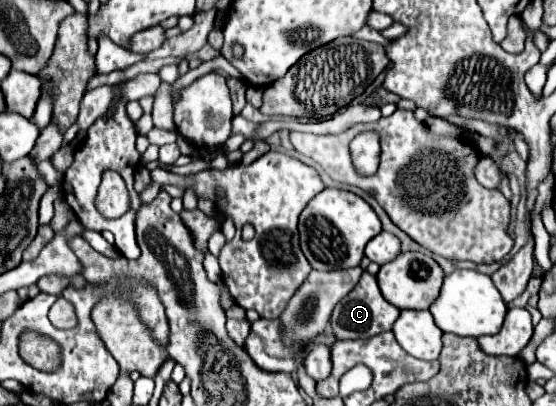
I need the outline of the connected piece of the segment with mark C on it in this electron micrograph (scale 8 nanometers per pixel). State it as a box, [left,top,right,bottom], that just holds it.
[330,271,400,339]

